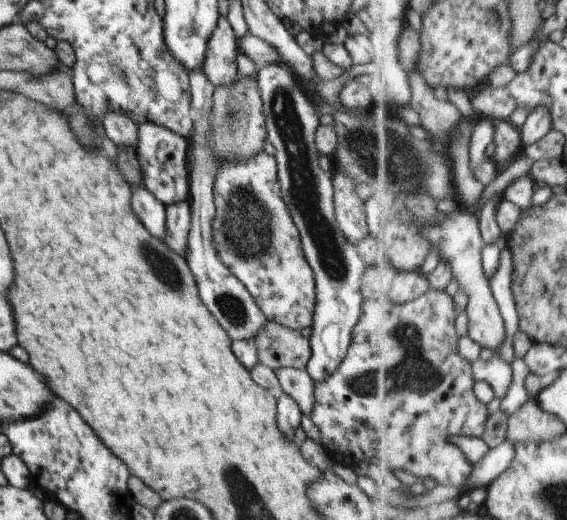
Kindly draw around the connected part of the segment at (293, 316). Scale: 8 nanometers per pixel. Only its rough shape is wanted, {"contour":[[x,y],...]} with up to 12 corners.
{"contour":[[275,156],[215,176],[214,248],[267,320],[312,326],[316,284]]}

